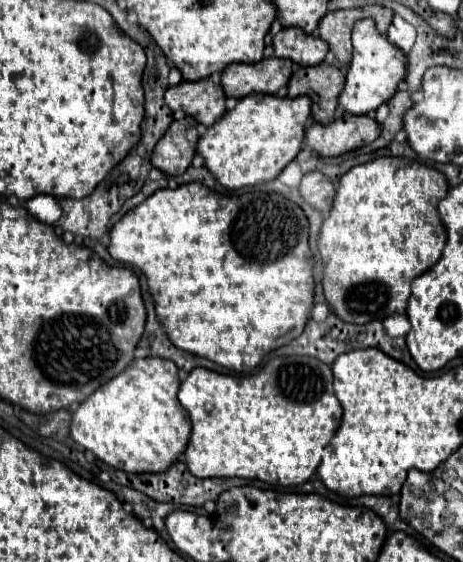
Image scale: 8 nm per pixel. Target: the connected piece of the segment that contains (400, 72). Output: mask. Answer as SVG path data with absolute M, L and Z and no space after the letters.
M372 18L358 20L354 24L352 44L354 44L354 56L346 76L346 86L338 102L344 108L344 112L372 114L376 112L378 106L382 106L396 94L398 84L406 78L406 54L400 48L396 48L384 34L378 32L376 22Z

